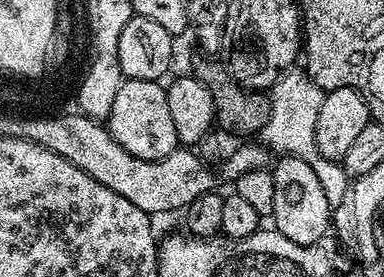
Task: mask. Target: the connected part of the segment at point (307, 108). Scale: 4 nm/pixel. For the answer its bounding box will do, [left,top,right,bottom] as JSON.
[261,68,349,208]

